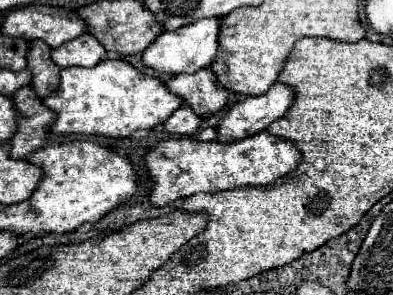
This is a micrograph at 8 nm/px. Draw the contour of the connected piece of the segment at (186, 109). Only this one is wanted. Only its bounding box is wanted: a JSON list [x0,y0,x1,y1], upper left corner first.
[164,106,202,136]

